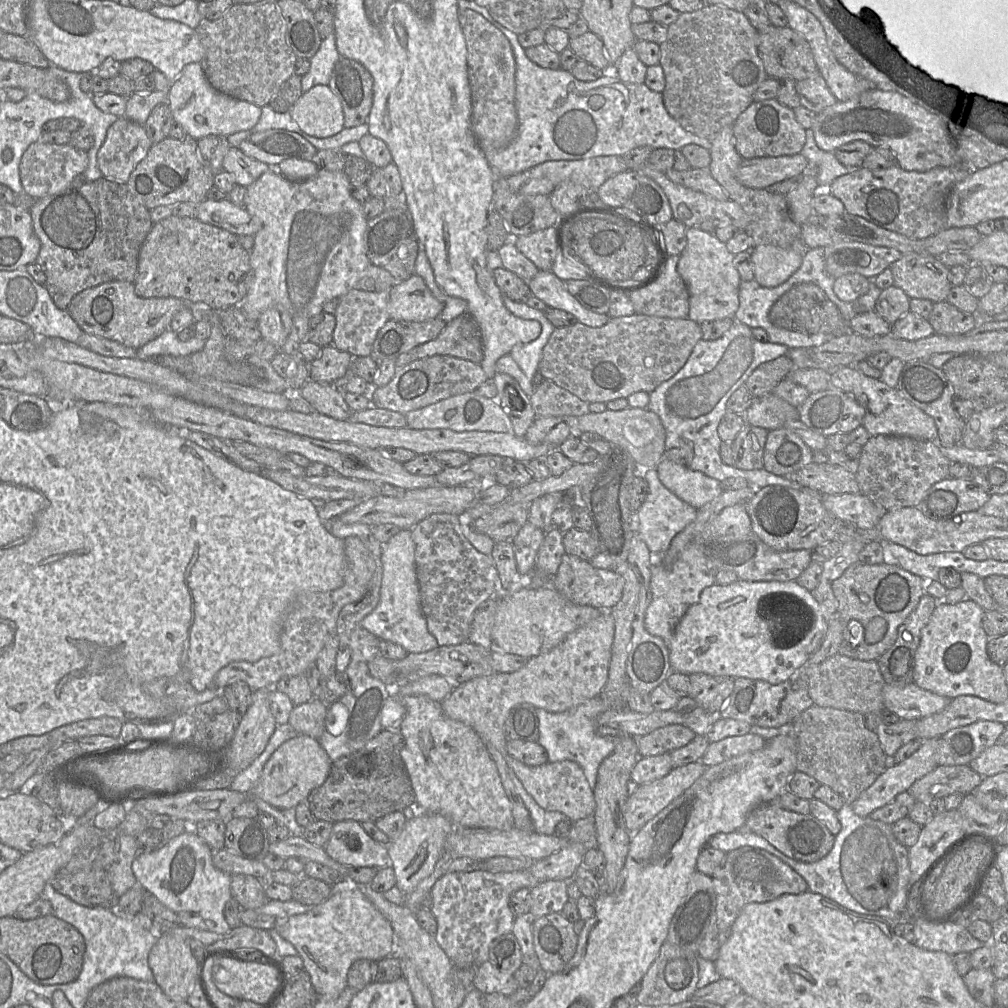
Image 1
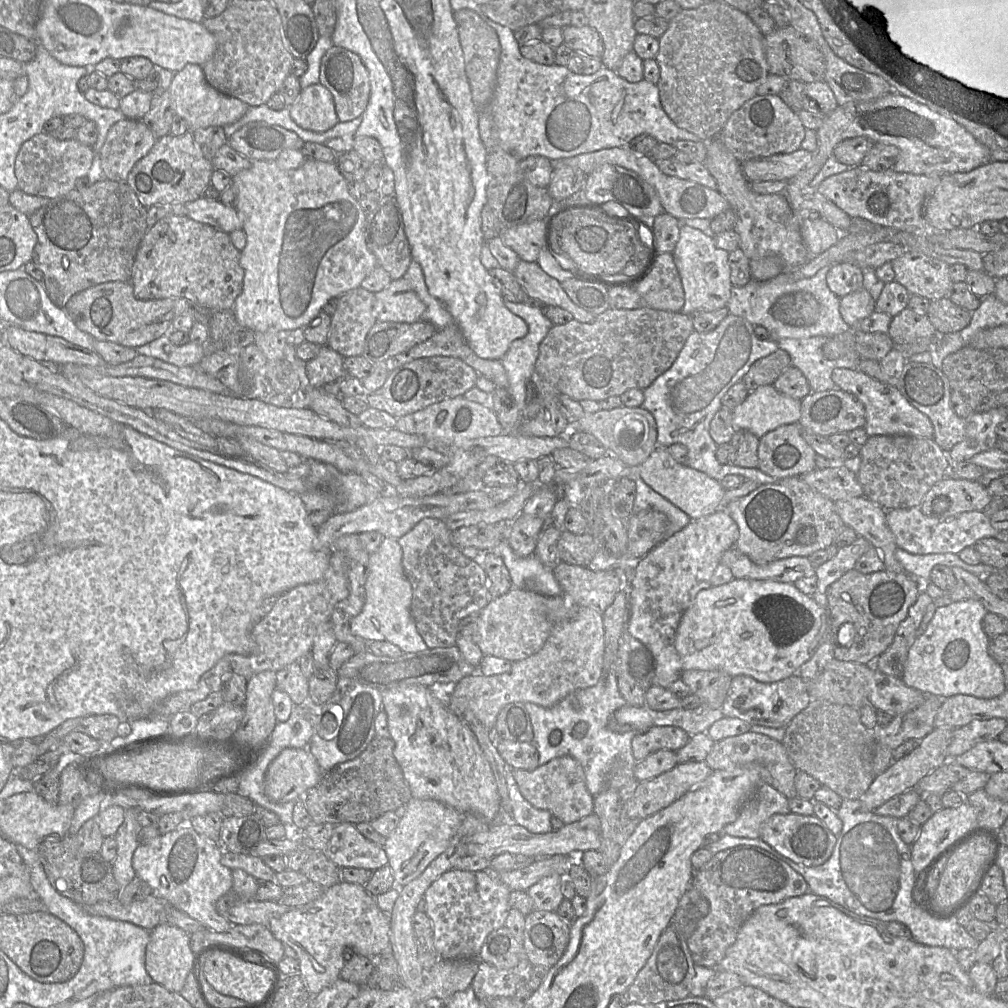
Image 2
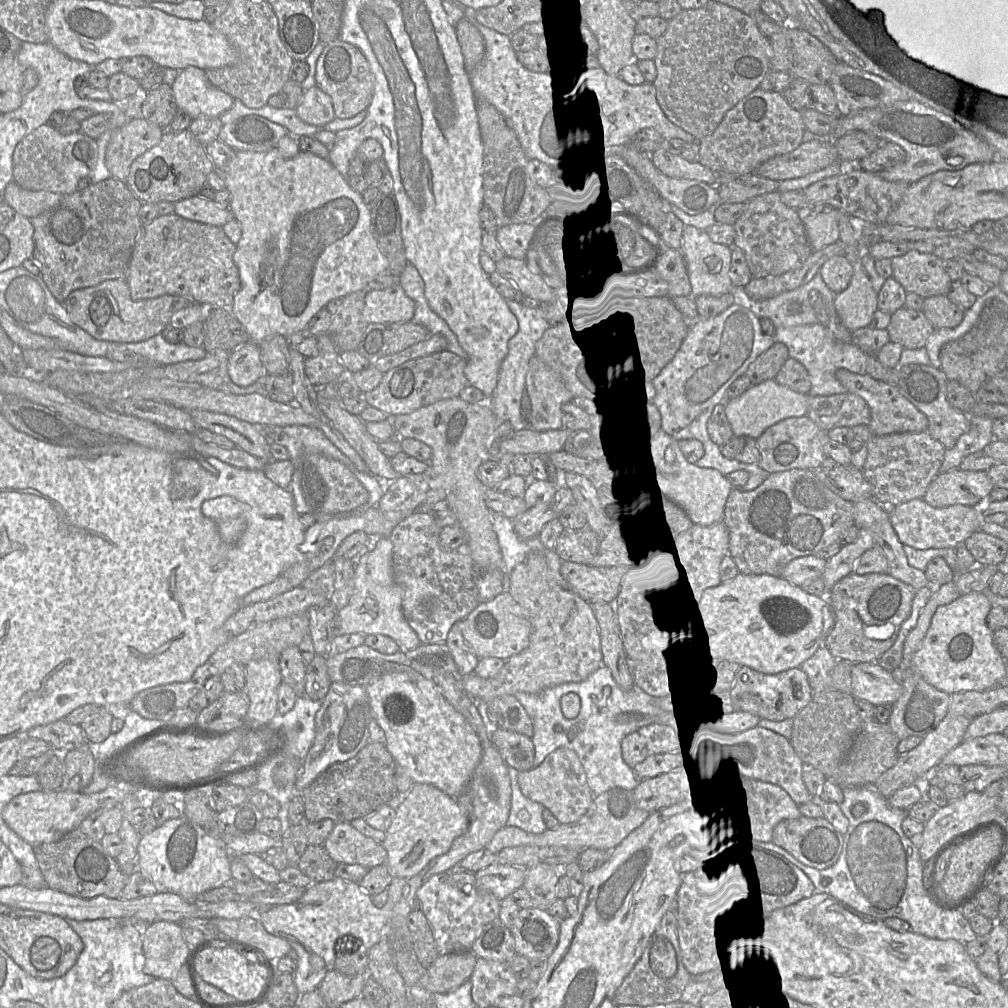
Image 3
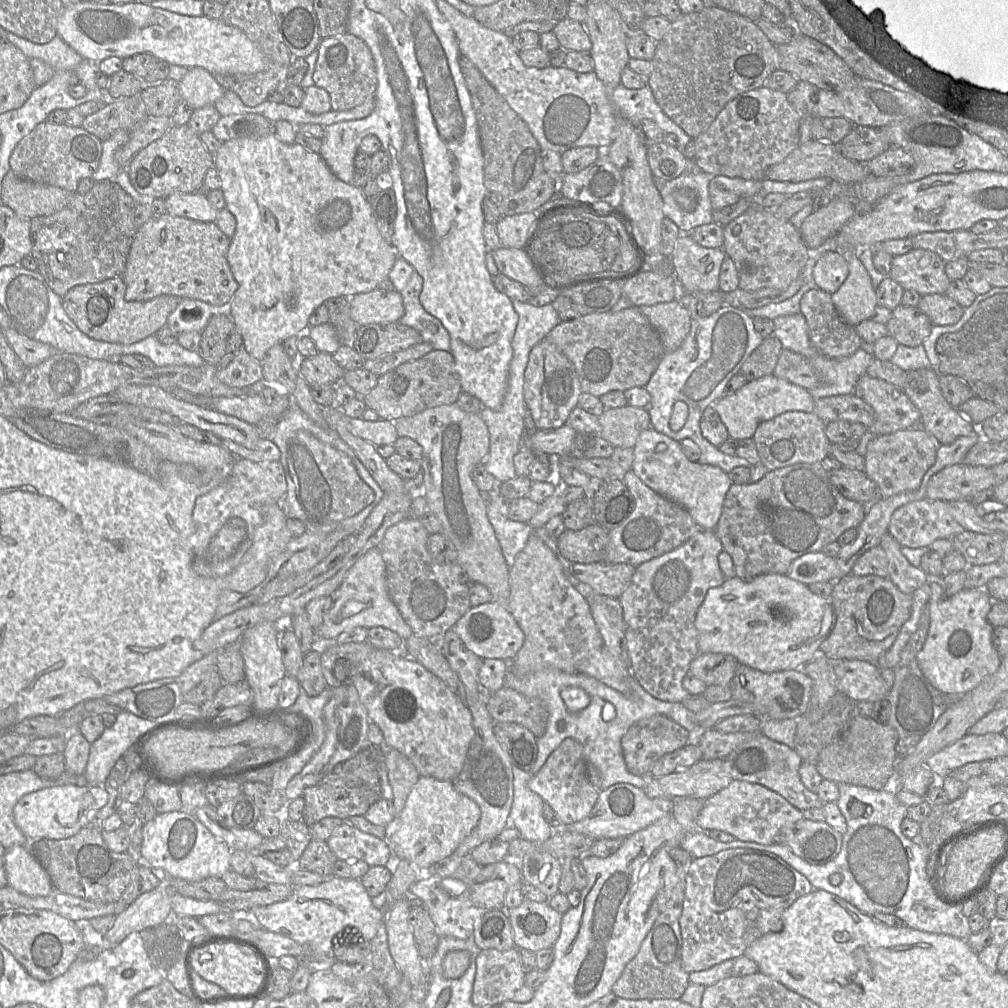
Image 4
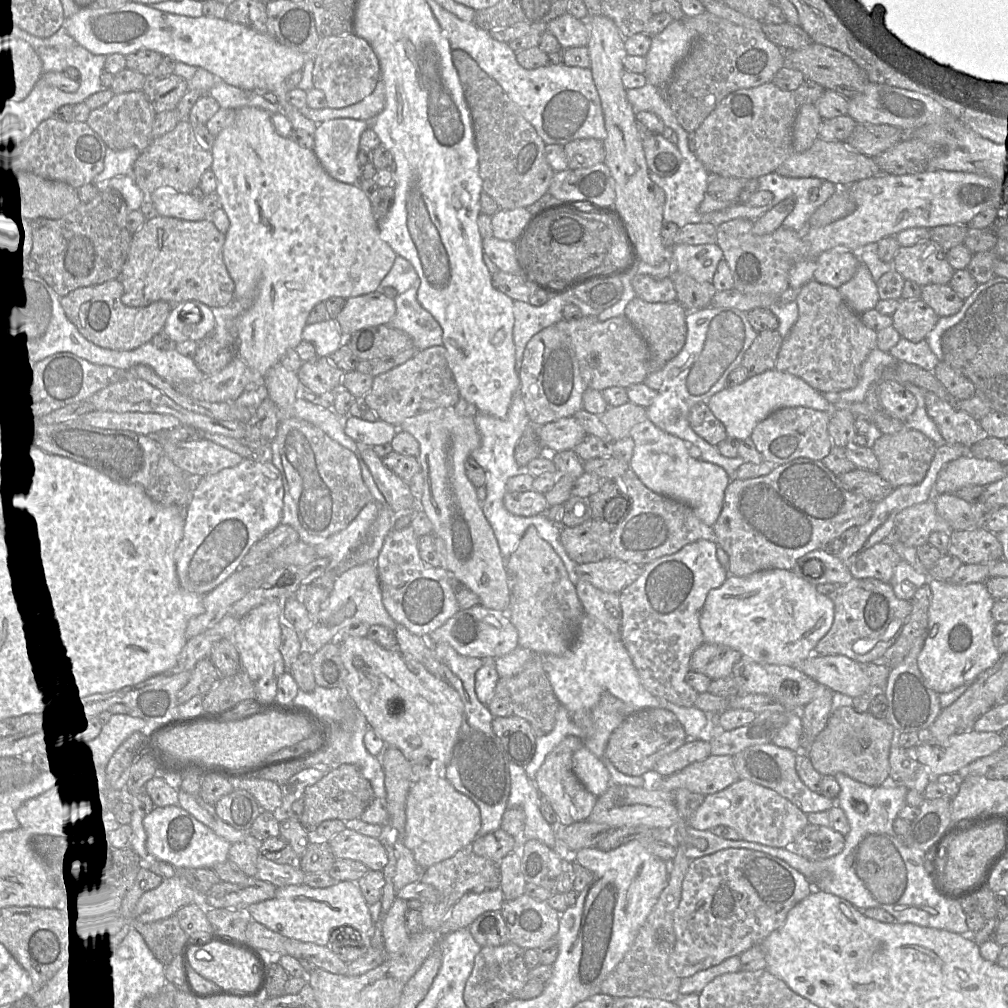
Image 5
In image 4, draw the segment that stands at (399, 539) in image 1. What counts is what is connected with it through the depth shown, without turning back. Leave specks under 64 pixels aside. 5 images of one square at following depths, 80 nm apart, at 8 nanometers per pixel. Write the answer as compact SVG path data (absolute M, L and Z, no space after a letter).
M379 547L363 555L345 575L332 595L333 606L324 616L323 623L314 631L317 640L333 641L339 634L356 627L383 627L398 634L403 640L413 635L392 601L386 584L386 567Z

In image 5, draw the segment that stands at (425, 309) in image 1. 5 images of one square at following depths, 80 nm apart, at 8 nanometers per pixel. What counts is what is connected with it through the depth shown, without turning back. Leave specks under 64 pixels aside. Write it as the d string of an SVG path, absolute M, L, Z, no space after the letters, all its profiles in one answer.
M376 290L346 299L336 321L343 335L348 337L360 329L389 323L395 313L395 299Z

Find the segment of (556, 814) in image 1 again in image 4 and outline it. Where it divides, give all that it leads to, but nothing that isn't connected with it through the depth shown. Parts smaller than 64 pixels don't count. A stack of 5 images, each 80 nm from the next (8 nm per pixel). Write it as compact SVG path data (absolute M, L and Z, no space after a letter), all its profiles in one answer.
M512 764L513 803L508 817L508 825L515 827L520 838L542 844L553 836L551 827L543 816L544 800L529 789L531 773Z

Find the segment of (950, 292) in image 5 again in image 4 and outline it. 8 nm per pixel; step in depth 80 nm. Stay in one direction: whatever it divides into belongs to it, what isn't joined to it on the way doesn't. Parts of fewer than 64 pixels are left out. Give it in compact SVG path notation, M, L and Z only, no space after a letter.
M946 294L922 295L918 307L929 317L933 325L955 324L964 312L964 307Z

